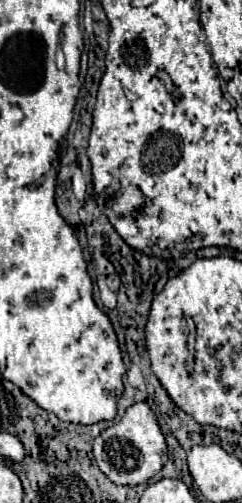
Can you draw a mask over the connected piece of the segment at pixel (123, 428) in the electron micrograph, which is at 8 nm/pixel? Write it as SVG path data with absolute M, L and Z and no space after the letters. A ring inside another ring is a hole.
M137 402L129 406L123 418L103 430L93 442L93 456L97 460L99 470L113 482L121 486L137 486L147 482L153 474L161 470L167 462L167 444L159 430L157 418L149 410L145 402Z

